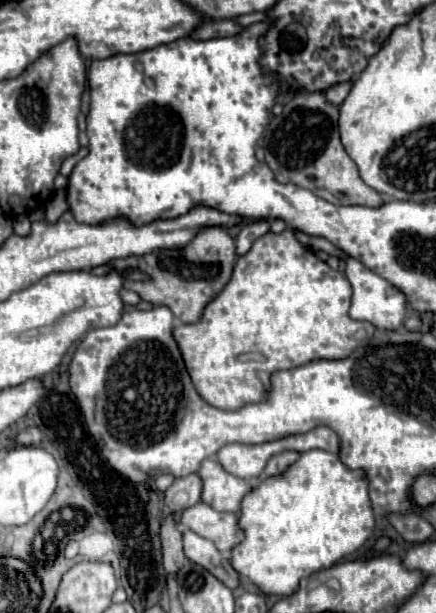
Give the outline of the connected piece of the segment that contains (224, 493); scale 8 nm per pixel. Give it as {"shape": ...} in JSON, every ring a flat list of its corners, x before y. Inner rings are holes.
{"shape":[[206,459,198,475,204,481,202,501,218,511,238,513,244,495,252,491,250,483,230,475,216,459]]}

